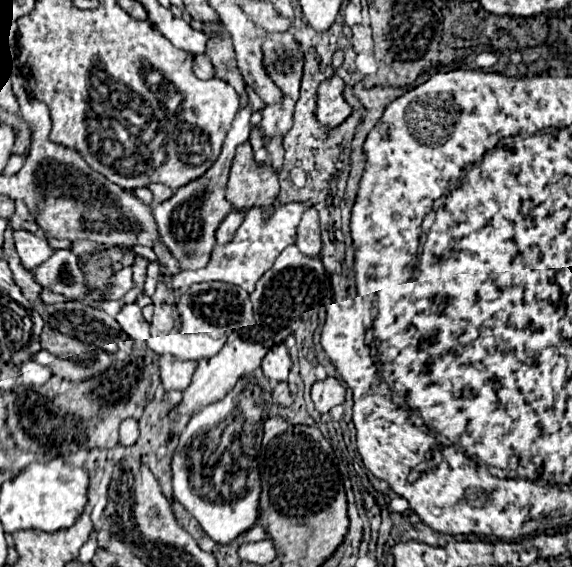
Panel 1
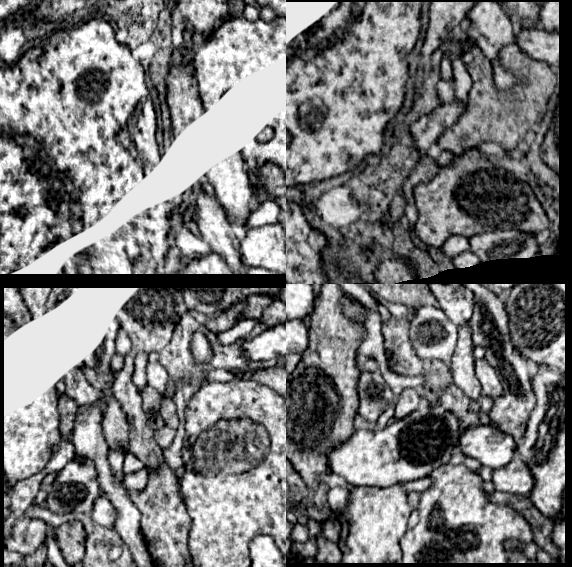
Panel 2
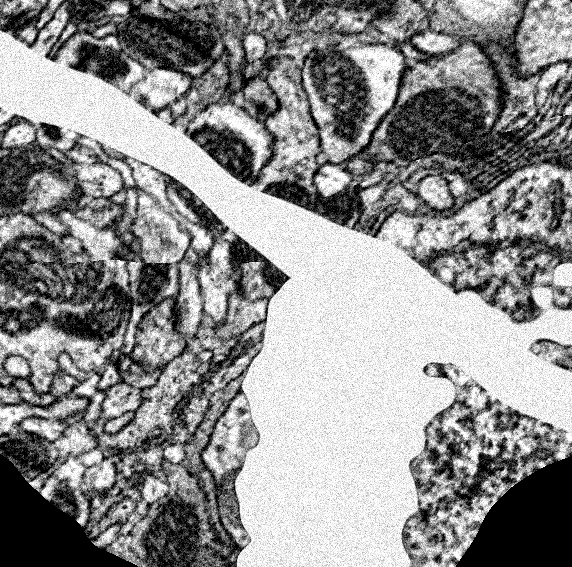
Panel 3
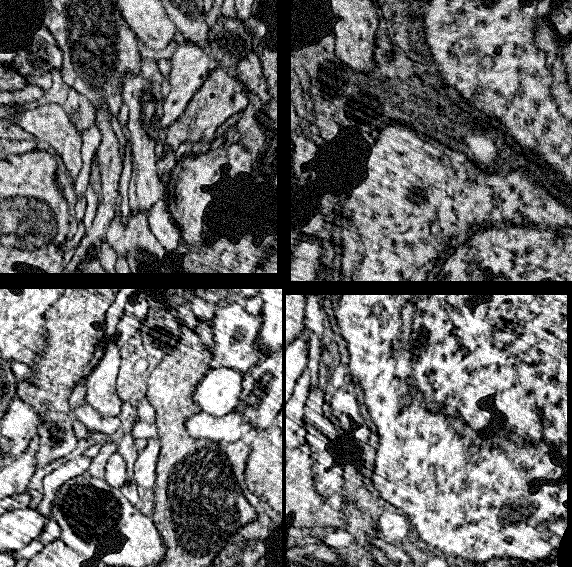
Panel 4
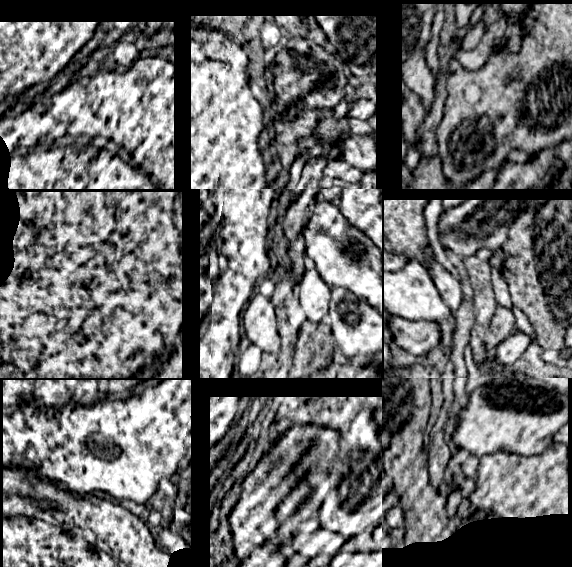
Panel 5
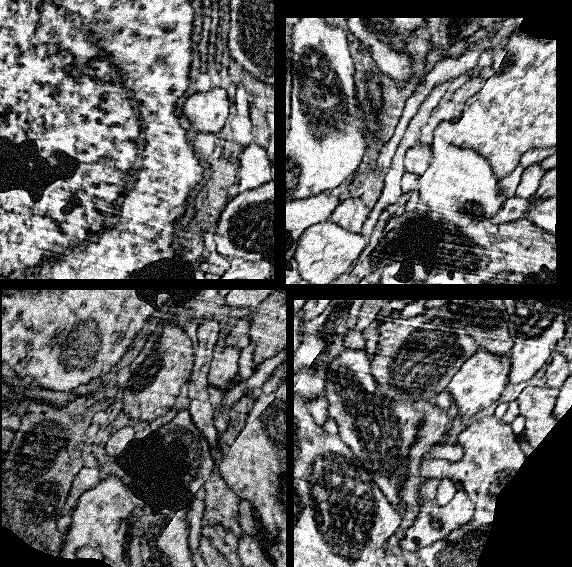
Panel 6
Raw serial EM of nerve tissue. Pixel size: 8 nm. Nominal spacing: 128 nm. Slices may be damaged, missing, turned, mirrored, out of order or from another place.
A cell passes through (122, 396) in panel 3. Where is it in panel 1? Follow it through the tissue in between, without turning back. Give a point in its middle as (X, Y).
(276, 120)

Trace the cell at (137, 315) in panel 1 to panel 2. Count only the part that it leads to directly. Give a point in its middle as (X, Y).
(408, 401)

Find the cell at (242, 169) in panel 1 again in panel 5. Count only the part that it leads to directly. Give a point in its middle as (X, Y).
(399, 213)

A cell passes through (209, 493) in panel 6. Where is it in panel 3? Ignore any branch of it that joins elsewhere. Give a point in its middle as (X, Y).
(63, 382)

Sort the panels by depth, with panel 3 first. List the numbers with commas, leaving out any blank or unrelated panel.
3, 1, 6, 5, 4, 2

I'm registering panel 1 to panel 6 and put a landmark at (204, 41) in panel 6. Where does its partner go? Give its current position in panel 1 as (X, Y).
(354, 442)

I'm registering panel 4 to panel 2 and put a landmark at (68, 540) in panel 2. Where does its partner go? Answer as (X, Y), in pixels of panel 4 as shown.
(179, 343)

